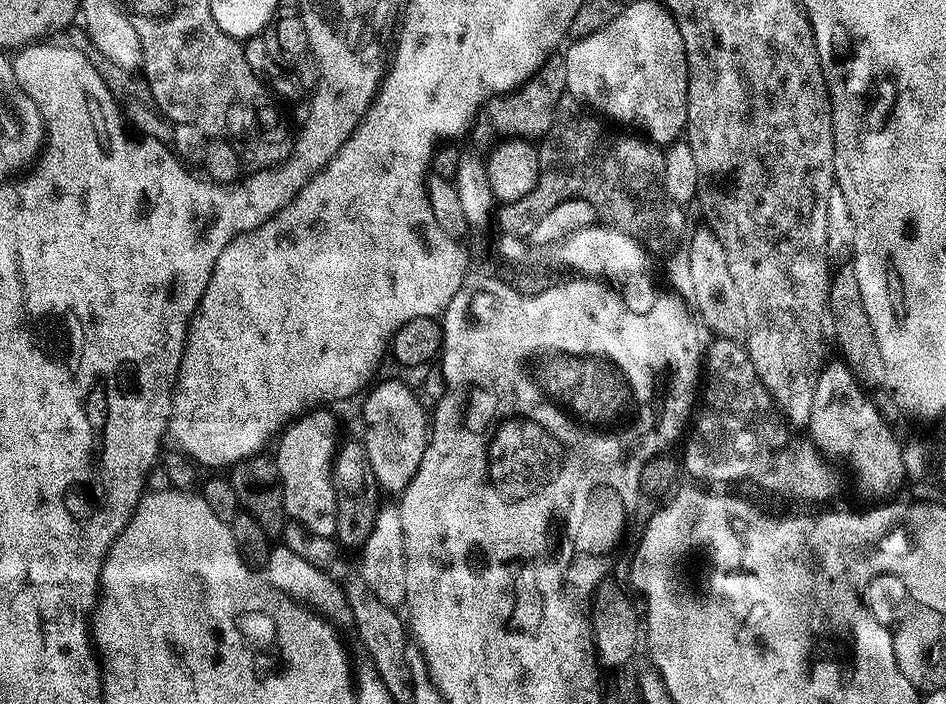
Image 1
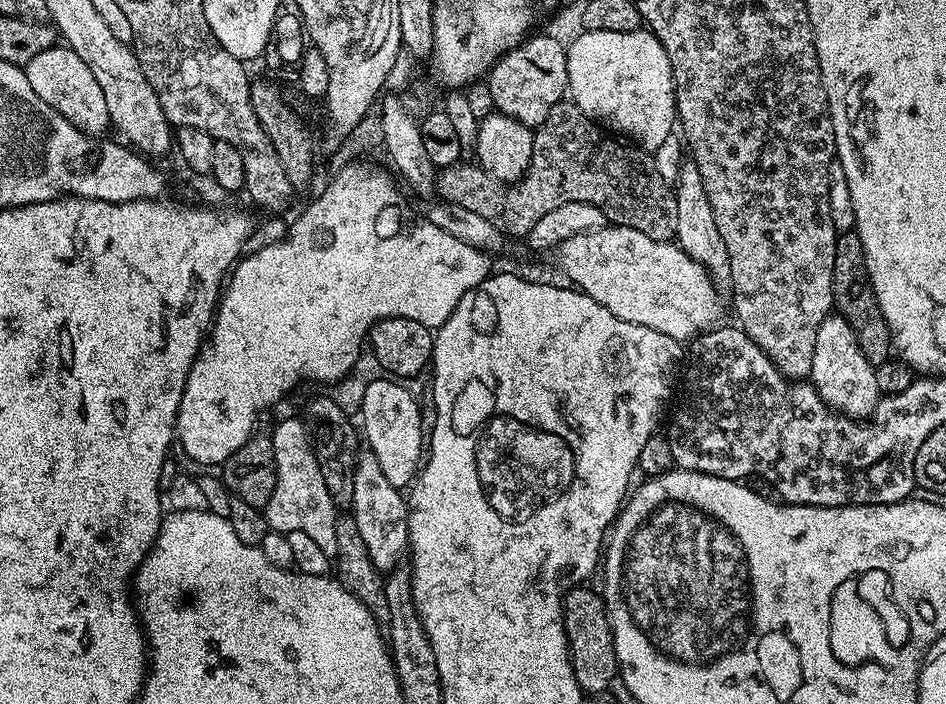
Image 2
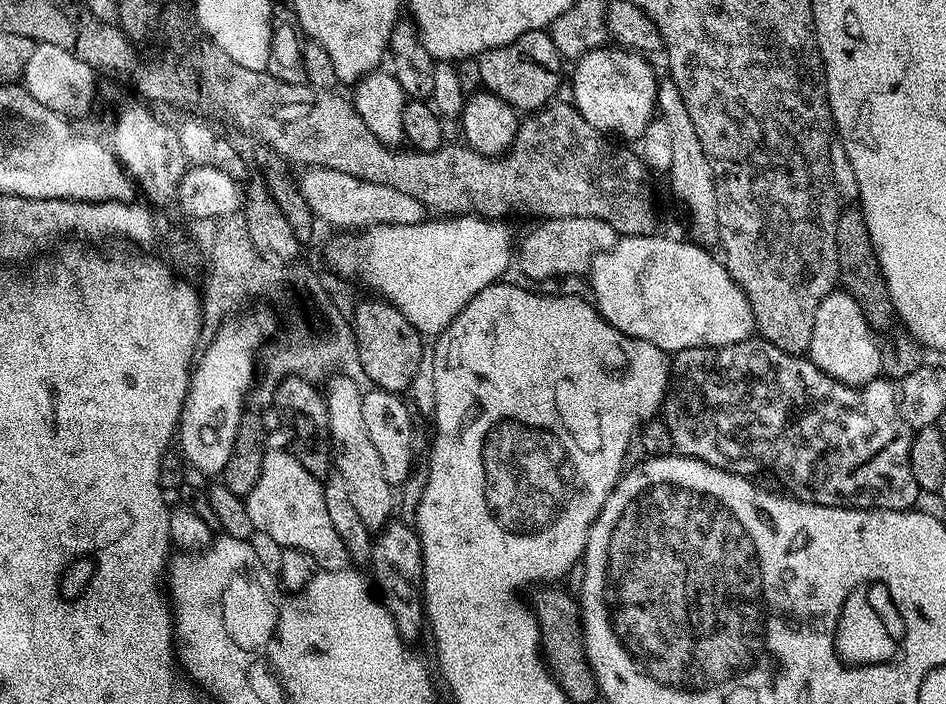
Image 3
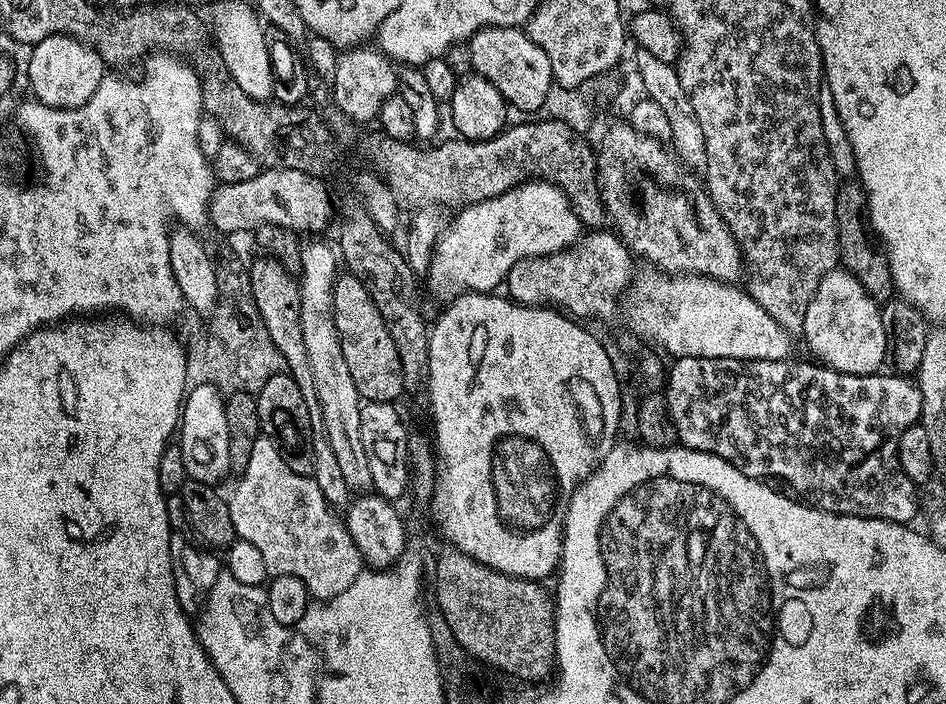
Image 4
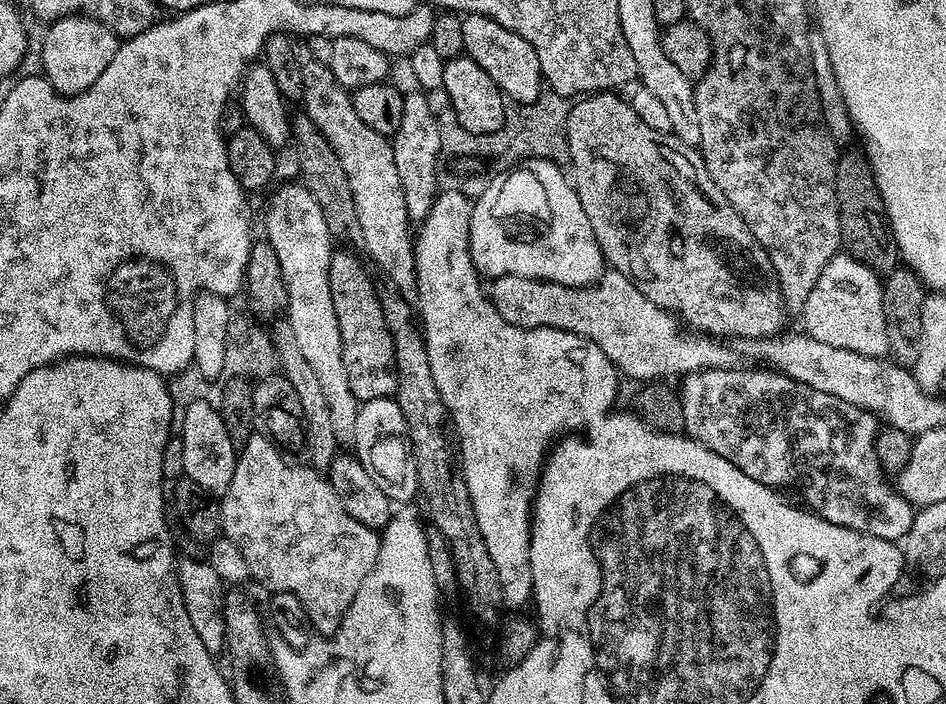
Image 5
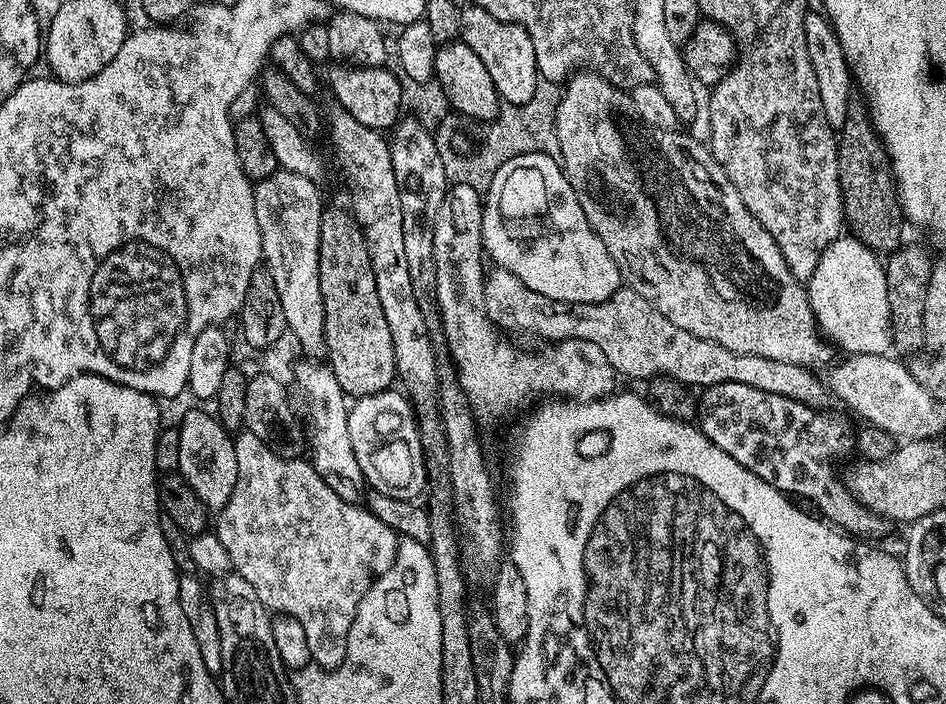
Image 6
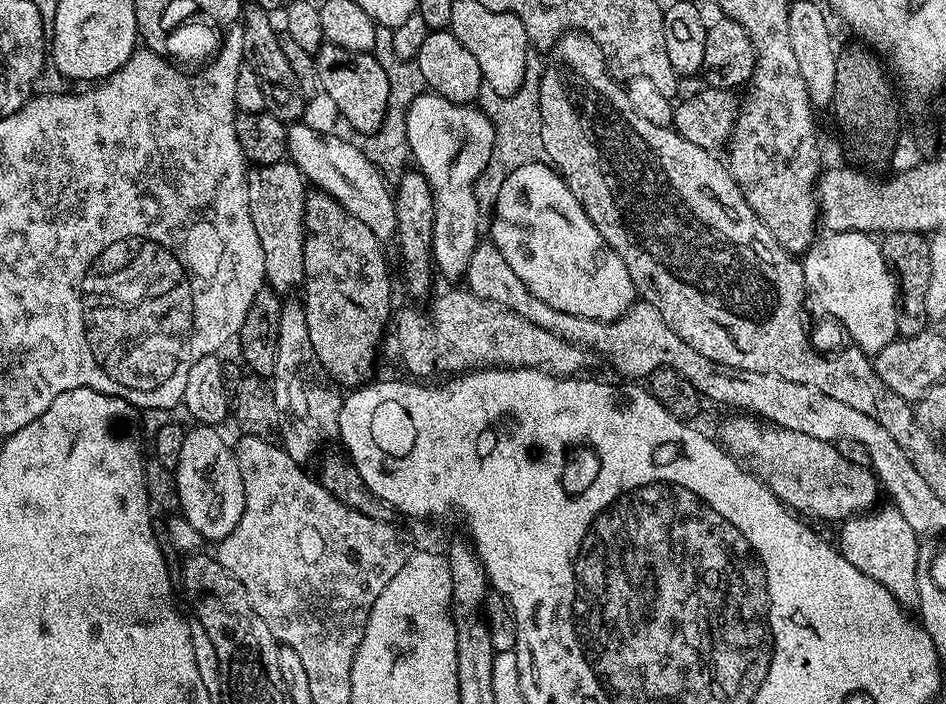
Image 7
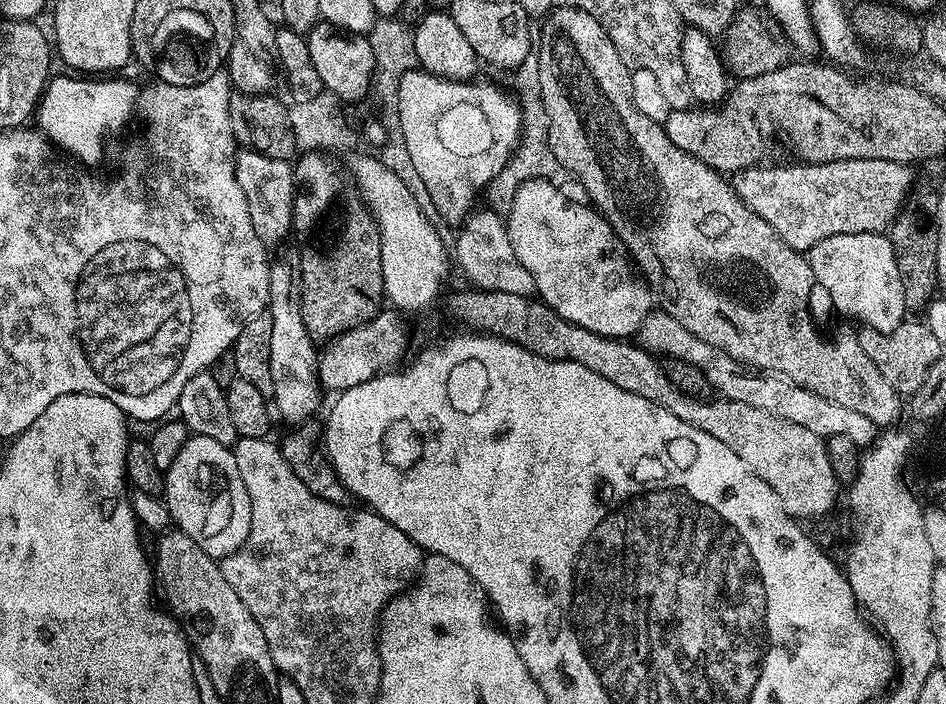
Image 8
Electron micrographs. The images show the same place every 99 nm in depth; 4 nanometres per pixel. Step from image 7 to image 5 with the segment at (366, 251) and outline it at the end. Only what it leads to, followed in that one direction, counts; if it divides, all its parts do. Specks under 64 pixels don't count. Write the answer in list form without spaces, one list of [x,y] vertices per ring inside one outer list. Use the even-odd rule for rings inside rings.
[[[333,251],[328,267],[330,278],[330,298],[334,302],[334,318],[338,320],[338,334],[342,336],[342,362],[346,368],[346,378],[357,402],[366,400],[386,400],[396,395],[396,355],[390,330],[386,326],[381,293],[376,293],[372,276],[364,269],[365,261],[355,256],[355,251]]]

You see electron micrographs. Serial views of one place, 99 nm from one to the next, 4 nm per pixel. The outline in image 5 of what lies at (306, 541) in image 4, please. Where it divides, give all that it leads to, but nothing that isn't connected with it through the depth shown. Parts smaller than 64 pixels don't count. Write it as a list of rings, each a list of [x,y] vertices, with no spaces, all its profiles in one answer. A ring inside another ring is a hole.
[[[255,434],[249,436],[247,440],[243,441],[242,447],[239,449],[236,465],[234,466],[234,478],[230,478],[230,486],[226,489],[222,499],[219,501],[220,527],[222,529],[222,536],[240,548],[242,558],[245,559],[251,579],[253,581],[256,579],[262,587],[268,588],[267,591],[269,593],[289,592],[298,597],[304,603],[304,608],[308,612],[309,625],[315,631],[317,628],[320,631],[317,633],[321,637],[328,638],[339,630],[340,620],[344,616],[344,613],[348,611],[354,594],[358,594],[358,586],[362,586],[366,574],[370,574],[370,570],[376,565],[376,561],[380,559],[380,536],[377,529],[362,526],[362,522],[358,522],[354,518],[350,518],[350,514],[346,514],[346,510],[342,506],[338,494],[334,494],[334,490],[328,485],[327,479],[317,469],[311,466],[299,468],[300,466],[299,463],[285,460],[278,449],[265,436]]]

